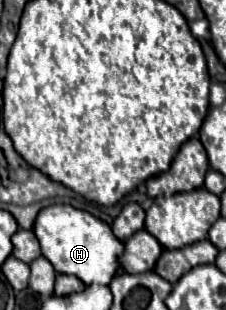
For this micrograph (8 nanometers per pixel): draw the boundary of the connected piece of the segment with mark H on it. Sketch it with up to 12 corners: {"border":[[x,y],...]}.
{"border":[[73,205],[43,207],[33,231],[57,273],[109,285],[125,245]]}

